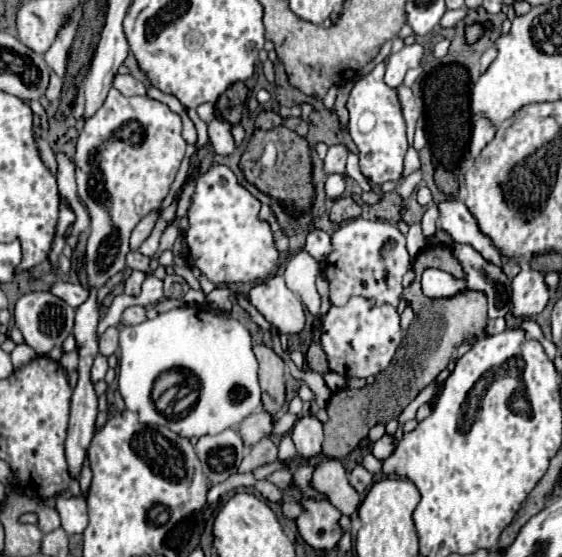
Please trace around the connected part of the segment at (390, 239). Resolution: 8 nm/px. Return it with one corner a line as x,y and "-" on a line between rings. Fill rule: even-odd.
351,219
343,221
331,235
331,253
321,261
323,277
329,283
331,305
343,305
347,299
359,295
373,299
375,303
391,303
393,307
401,301
401,279
411,269
411,257
405,247
405,235
389,223
-
385,245
391,245
385,249

